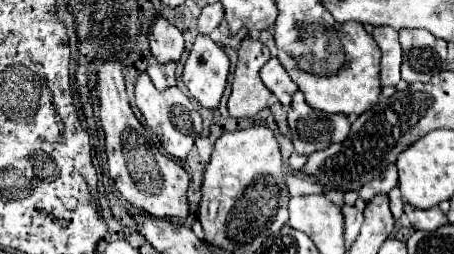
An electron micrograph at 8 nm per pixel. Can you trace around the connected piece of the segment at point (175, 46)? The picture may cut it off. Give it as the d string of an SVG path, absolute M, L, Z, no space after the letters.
M155 18L151 30L149 30L149 42L151 42L151 52L159 64L169 64L169 62L179 62L183 54L183 34L179 28L169 24L165 18Z

